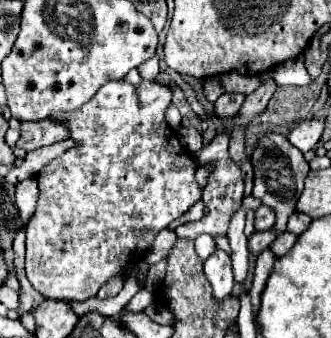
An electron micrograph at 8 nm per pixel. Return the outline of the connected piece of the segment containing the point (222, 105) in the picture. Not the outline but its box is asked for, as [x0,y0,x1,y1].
[214,93,245,117]

